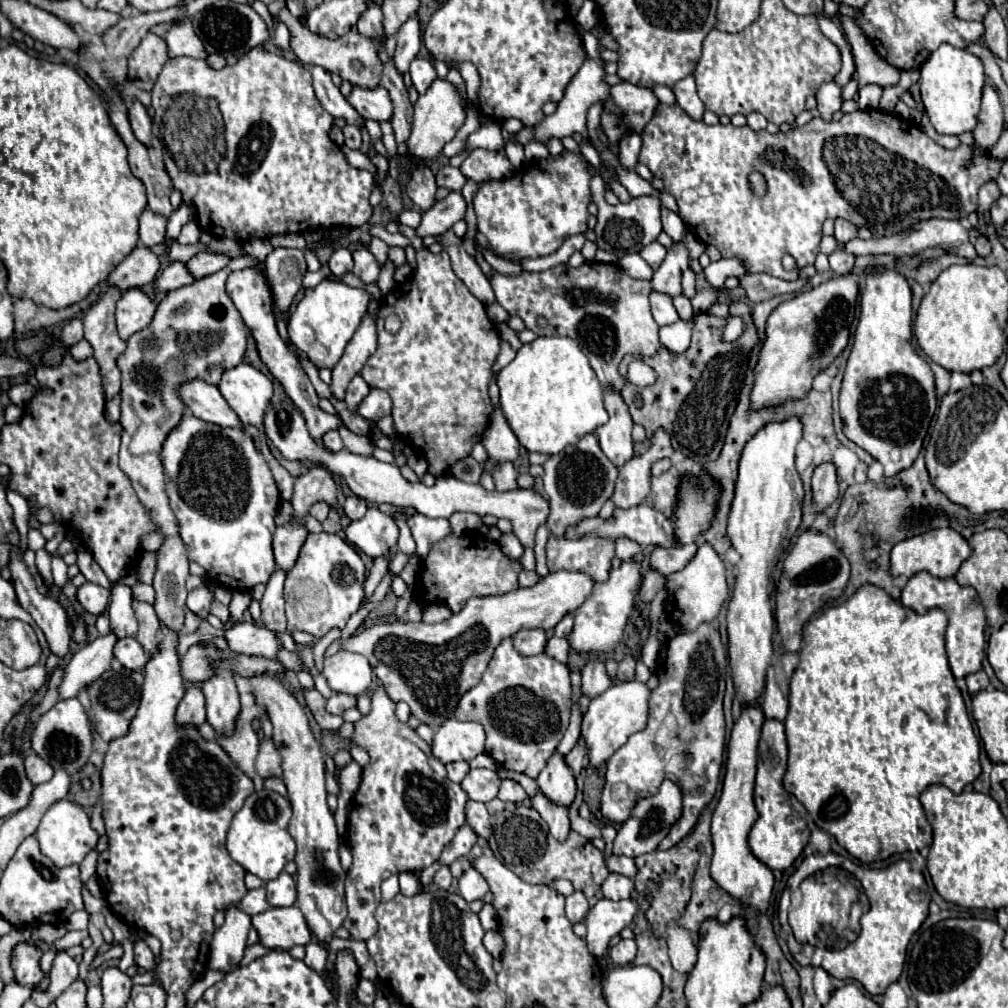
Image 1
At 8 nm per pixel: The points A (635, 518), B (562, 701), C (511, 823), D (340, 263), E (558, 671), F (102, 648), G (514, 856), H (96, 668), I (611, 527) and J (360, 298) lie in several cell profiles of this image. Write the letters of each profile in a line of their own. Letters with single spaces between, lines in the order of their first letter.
A I
B E
C G
D
F H
J

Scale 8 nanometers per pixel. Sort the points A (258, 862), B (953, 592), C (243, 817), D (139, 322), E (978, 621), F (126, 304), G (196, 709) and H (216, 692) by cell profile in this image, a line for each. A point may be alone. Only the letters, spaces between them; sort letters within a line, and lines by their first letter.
A C
B E
D F
G
H

